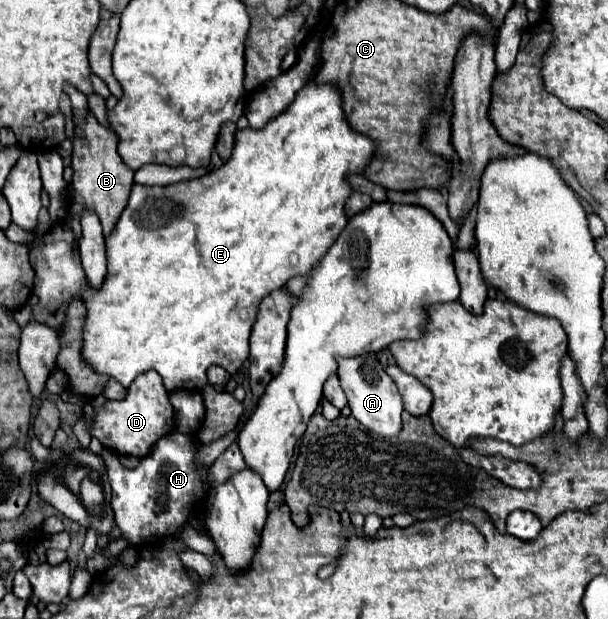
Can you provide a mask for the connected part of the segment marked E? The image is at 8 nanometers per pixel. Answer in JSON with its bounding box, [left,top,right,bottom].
[29,82,377,392]

